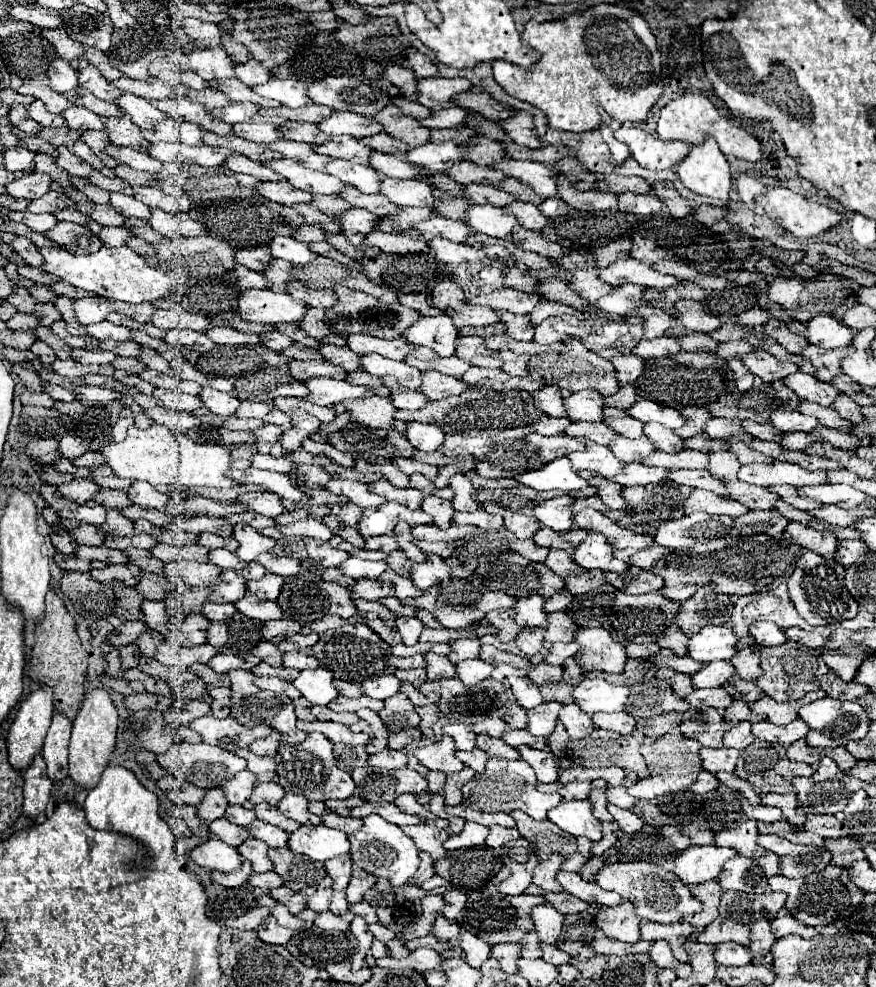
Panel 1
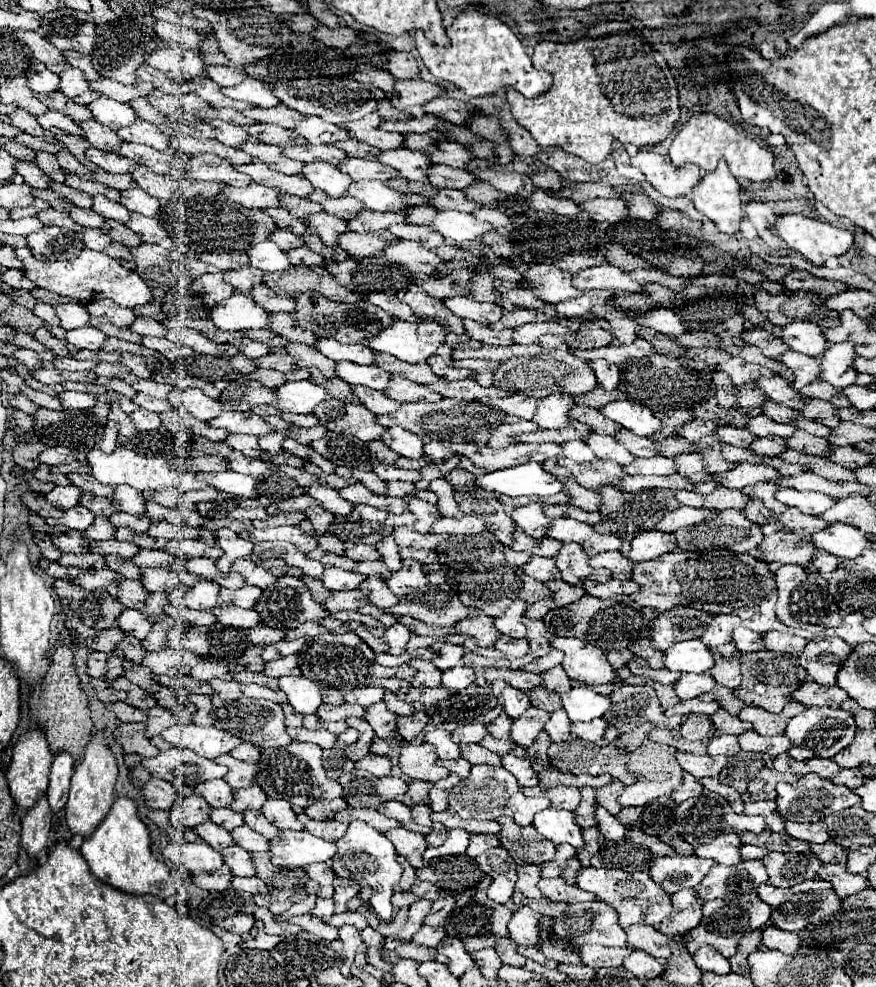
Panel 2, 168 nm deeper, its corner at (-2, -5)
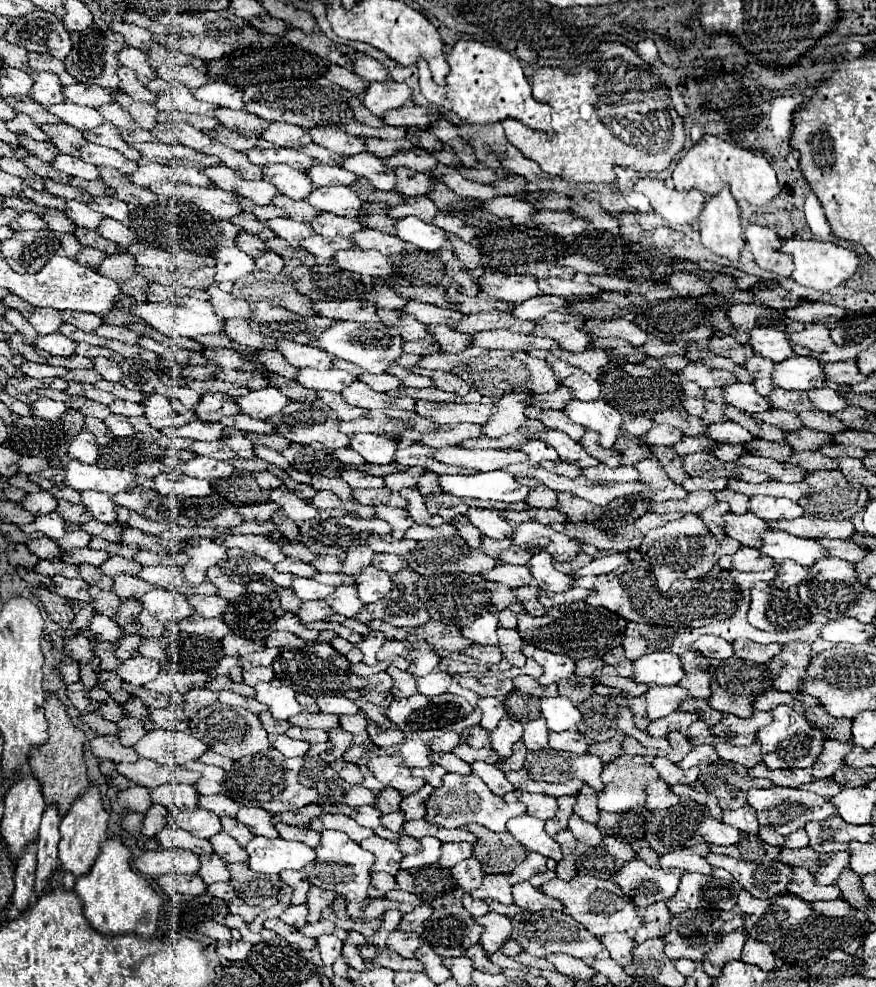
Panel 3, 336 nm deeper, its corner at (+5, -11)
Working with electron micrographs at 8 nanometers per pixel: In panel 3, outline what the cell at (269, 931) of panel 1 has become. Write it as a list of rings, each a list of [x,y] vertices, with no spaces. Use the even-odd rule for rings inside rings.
[[[234,936],[234,940],[228,944],[218,944],[218,954],[228,960],[246,960],[250,952],[252,944],[244,942],[240,936]]]

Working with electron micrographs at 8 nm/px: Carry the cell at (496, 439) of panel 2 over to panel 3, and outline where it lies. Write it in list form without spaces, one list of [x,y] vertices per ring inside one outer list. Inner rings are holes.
[[[458,424],[458,426],[440,426],[434,434],[426,434],[422,442],[432,448],[444,448],[444,446],[460,446],[468,438],[480,438],[481,436],[481,425]]]

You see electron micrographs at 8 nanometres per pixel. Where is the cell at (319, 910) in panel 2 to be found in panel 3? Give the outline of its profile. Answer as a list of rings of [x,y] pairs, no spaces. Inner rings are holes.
[[[300,904],[300,906],[288,906],[282,914],[280,914],[280,920],[284,920],[286,924],[292,924],[296,928],[302,928],[306,926],[306,916],[308,916],[308,906],[306,904]]]

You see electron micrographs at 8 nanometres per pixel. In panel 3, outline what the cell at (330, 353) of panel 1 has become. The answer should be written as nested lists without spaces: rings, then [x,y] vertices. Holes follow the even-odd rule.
[[[262,350],[254,356],[252,364],[258,364],[258,366],[264,366],[268,372],[274,372],[274,374],[280,374],[280,376],[286,376],[290,380],[296,380],[294,376],[298,376],[298,368],[292,366],[284,354],[280,350]]]

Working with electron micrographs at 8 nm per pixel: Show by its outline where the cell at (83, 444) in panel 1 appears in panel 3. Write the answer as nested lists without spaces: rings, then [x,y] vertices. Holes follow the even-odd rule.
[[[22,456],[18,462],[18,470],[24,474],[36,474],[36,472],[48,470],[48,462],[44,458],[36,458],[36,456]]]

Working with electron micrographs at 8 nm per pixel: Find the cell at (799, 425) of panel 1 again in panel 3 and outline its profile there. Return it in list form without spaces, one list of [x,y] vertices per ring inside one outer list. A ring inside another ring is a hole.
[[[726,420],[720,424],[710,424],[706,430],[706,436],[716,442],[726,442],[726,444],[746,444],[754,438],[746,428],[742,428],[740,424],[732,422],[732,420]]]

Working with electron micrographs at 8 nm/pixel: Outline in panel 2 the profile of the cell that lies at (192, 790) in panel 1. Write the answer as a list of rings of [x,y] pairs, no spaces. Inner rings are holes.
[[[151,778],[143,788],[141,788],[143,796],[145,796],[145,806],[147,808],[159,808],[159,810],[169,810],[175,800],[177,800],[177,790],[173,788],[173,784],[159,780],[159,778]]]

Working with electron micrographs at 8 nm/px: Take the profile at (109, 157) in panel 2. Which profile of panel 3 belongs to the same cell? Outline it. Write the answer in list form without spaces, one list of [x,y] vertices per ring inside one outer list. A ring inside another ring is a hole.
[[[56,154],[56,160],[52,162],[54,168],[62,170],[68,176],[78,176],[84,180],[96,180],[98,178],[98,166],[88,164],[80,160],[78,156],[68,156],[68,154]]]

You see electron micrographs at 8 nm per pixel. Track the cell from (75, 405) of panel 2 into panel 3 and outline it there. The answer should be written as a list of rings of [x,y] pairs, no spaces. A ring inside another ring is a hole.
[[[40,398],[32,404],[32,414],[48,418],[48,420],[60,418],[66,410],[68,410],[68,406],[64,402],[56,402],[56,400],[50,400],[50,398]]]

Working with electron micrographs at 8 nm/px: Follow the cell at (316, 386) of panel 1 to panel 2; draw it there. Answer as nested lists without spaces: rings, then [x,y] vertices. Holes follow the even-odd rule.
[[[301,380],[301,382],[285,382],[279,388],[275,388],[277,398],[271,406],[275,406],[281,412],[293,412],[293,414],[311,414],[313,408],[331,398],[321,386]]]

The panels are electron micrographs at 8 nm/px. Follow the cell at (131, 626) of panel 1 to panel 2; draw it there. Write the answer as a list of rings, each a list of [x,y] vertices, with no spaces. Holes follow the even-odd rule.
[[[109,628],[109,630],[99,630],[95,632],[93,636],[93,642],[91,642],[91,650],[97,650],[97,652],[113,652],[113,648],[117,646],[117,642],[125,636],[125,632],[121,632],[119,628]]]

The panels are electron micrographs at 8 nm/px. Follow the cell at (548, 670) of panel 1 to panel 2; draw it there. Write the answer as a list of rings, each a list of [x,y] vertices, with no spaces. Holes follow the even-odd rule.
[[[488,669],[485,672],[485,678],[488,680],[503,680],[507,682],[509,686],[513,688],[523,690],[523,692],[529,692],[531,688],[539,686],[541,680],[537,674],[533,672],[521,672],[521,670],[500,670],[499,669]]]

